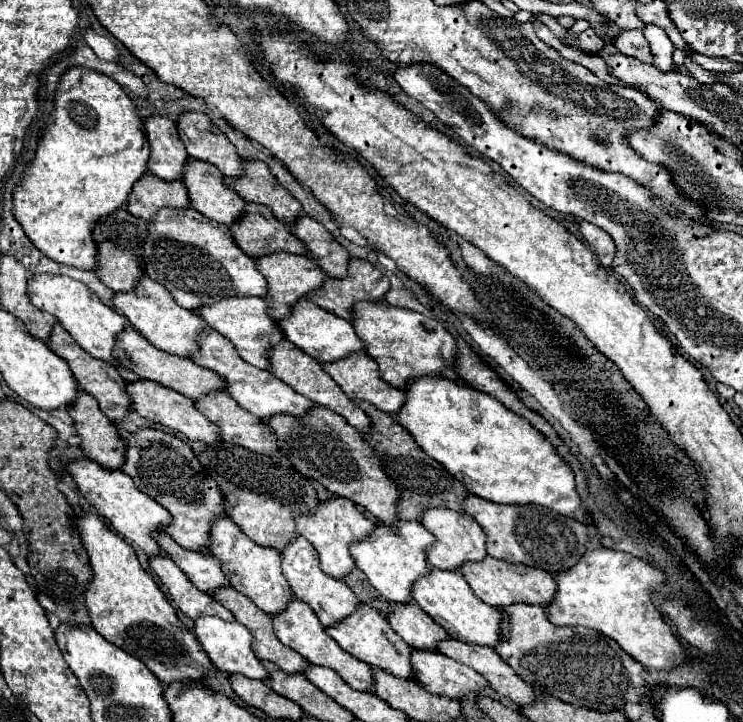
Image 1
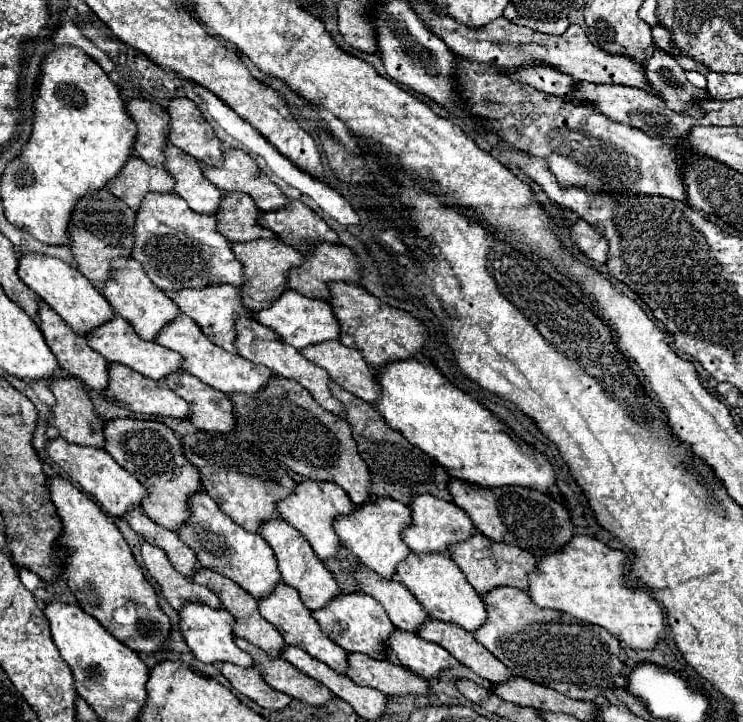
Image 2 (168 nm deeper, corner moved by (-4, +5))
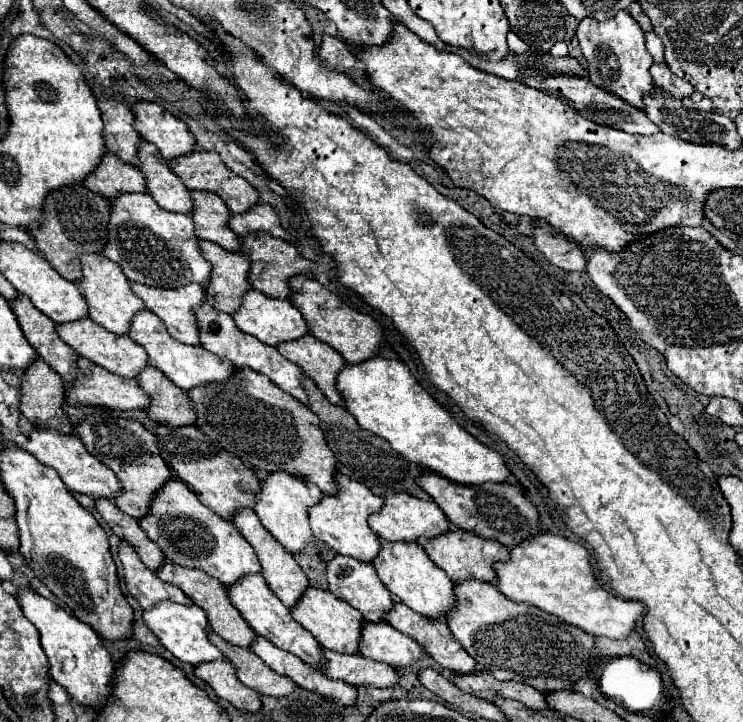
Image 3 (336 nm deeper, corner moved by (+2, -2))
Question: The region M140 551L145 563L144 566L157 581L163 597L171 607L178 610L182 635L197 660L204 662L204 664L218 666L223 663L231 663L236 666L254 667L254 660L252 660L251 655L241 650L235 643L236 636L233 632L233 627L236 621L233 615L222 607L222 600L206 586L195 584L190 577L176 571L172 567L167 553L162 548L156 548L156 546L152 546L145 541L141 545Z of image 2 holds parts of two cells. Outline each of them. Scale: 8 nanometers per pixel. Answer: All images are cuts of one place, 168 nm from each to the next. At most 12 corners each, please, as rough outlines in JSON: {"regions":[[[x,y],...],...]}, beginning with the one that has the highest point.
{"regions":[[[140,548],[149,574],[175,610],[203,603],[222,608],[206,586],[176,571],[162,548]],[[197,602],[178,612],[197,660],[254,667],[235,643],[236,621]]]}

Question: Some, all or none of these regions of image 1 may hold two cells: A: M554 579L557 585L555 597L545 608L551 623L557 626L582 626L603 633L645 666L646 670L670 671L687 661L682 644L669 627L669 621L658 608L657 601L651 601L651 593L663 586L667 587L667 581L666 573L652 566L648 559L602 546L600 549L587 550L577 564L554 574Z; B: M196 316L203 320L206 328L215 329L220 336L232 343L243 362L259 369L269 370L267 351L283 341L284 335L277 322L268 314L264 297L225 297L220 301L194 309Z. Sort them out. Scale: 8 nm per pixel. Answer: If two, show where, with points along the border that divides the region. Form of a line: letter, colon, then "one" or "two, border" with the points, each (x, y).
A: one
B: one

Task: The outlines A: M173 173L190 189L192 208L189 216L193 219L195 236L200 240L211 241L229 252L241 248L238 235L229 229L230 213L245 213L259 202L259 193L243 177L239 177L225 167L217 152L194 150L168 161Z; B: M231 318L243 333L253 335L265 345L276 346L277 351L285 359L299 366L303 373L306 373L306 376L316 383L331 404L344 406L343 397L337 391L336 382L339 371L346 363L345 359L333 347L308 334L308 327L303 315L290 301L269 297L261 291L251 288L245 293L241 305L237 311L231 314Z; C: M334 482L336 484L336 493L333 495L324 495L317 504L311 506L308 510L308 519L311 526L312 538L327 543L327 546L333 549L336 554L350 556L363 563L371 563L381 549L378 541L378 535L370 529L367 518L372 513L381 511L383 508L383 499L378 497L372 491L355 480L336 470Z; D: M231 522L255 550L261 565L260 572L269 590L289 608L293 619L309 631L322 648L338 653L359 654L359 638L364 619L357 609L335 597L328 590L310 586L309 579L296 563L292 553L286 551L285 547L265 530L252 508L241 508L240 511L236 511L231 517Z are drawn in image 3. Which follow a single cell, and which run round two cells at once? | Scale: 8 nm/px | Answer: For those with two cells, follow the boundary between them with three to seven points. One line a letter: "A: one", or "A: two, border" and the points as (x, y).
A: two, border (190, 190), (205, 190), (216, 194), (230, 212)
B: two, border (307, 334), (303, 334), (298, 339), (293, 338), (281, 341), (276, 346)
C: one
D: two, border (310, 586), (300, 597), (289, 608)

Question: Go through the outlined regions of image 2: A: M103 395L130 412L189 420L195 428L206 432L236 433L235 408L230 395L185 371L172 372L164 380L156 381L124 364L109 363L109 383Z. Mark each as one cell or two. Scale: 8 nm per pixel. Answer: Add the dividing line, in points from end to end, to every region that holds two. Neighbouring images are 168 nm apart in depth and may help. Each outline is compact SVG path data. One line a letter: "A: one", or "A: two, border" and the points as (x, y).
A: two, border (164, 380), (172, 390), (188, 403), (190, 410), (189, 419)

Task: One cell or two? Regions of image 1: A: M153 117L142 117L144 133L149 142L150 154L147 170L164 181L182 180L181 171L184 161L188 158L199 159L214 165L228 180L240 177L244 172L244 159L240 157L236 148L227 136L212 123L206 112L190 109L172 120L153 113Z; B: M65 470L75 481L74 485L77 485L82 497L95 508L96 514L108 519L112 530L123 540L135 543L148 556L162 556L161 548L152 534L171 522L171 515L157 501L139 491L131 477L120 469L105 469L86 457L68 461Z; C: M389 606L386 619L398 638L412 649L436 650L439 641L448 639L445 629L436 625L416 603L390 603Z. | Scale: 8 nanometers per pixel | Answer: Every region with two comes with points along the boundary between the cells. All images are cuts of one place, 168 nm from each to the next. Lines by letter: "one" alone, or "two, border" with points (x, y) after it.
A: two, border (175, 120), (178, 139), (182, 143), (188, 157)
B: one
C: one

